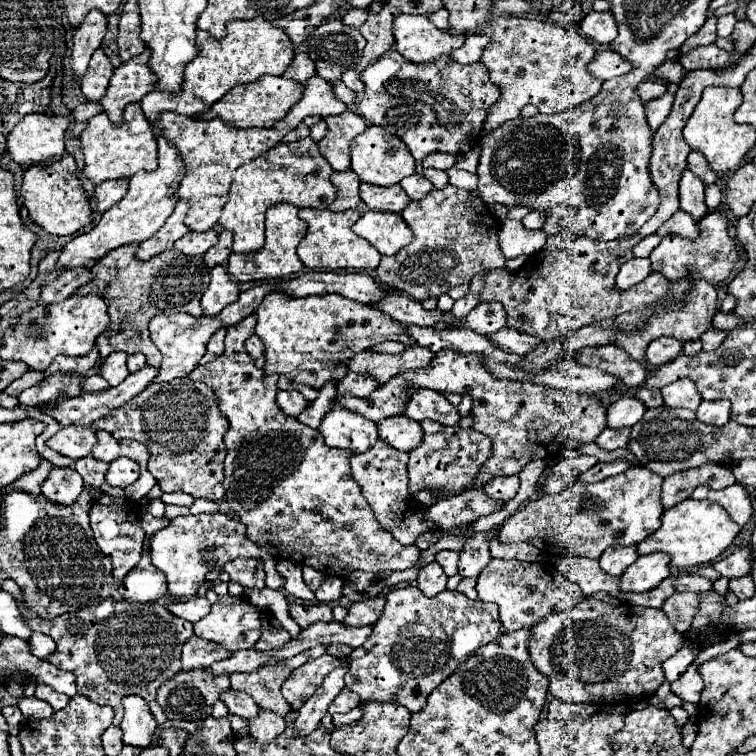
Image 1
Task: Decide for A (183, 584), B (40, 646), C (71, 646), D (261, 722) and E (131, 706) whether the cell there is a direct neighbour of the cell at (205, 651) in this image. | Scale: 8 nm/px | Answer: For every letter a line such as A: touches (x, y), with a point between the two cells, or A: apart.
A: apart
B: apart
C: touches (181, 651)
D: apart
E: apart

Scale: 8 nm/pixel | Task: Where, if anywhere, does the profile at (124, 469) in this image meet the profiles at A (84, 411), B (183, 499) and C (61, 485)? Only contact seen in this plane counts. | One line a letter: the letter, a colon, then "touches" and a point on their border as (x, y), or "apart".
A: apart
B: apart
C: apart

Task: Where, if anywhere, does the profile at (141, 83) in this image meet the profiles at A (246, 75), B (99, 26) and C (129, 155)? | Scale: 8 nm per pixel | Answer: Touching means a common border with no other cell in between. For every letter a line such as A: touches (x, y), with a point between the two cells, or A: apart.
A: touches (146, 93)
B: apart
C: touches (122, 115)

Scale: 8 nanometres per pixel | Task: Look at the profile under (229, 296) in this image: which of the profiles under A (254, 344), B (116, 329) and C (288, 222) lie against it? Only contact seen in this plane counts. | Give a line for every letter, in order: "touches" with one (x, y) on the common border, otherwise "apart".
A: apart
B: touches (204, 293)
C: touches (230, 275)

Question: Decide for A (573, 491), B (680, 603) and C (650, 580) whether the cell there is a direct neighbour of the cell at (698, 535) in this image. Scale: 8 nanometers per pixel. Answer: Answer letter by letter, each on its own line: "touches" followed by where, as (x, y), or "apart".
A: touches (655, 530)
B: apart
C: touches (662, 552)

